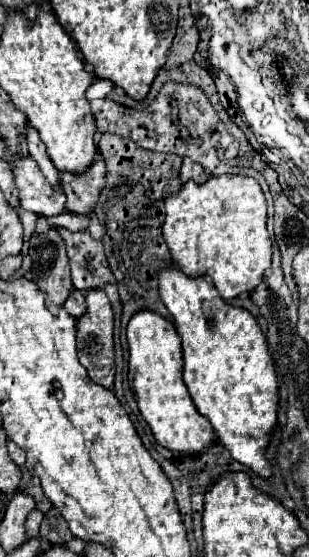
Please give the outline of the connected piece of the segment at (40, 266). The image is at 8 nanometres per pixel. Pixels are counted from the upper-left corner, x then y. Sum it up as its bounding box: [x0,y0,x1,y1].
[27,216,73,312]

